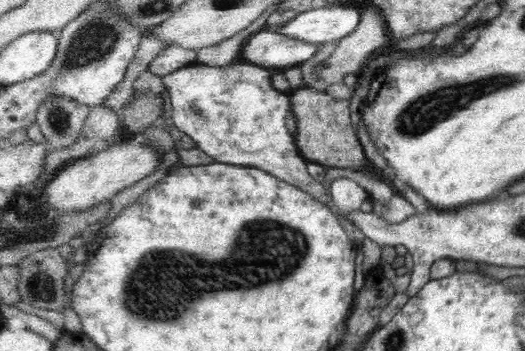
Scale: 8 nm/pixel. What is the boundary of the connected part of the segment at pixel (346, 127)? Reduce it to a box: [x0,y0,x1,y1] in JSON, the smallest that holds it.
[289,85,367,172]

